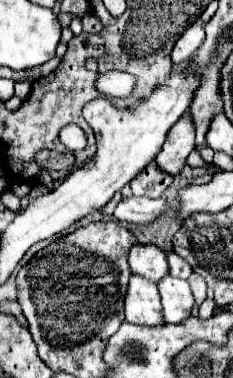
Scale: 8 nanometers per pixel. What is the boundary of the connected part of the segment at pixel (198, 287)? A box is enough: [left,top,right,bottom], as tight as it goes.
[189,273,207,305]

